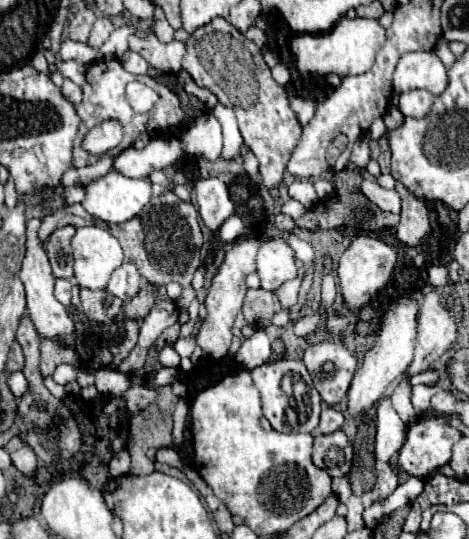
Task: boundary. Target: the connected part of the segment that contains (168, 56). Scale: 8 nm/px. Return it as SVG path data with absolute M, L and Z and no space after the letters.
M148 31L146 37L132 35L130 49L140 53L154 69L158 71L172 71L178 73L182 69L182 57L186 55L186 47L180 41L162 43L154 31Z

